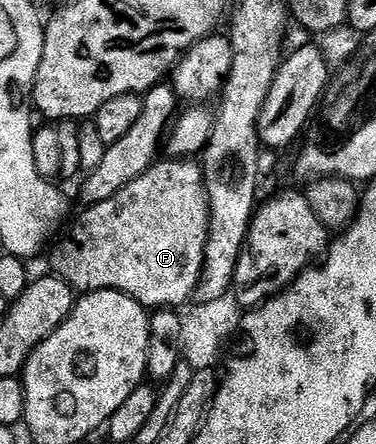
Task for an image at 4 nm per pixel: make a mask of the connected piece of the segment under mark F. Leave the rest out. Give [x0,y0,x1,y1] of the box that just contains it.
[52,157,212,309]

